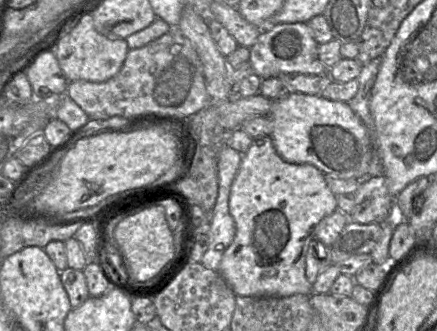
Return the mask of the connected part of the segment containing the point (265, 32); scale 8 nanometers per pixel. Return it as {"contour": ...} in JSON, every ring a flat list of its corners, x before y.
{"contour":[[281,23,262,29,253,46,249,48,254,73,261,79,278,76,280,73,301,73,329,76,329,69,318,58,318,42,307,23]]}

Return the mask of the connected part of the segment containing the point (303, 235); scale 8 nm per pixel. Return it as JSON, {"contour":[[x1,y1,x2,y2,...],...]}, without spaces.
{"contour":[[270,136,253,139,247,152,242,154,242,160,238,172,232,182,229,195,229,213,235,222,235,236,230,246,225,250,220,262,219,273,230,286,236,296,252,297,288,297,294,294,311,296,312,284,306,278,306,254,309,243,314,239,314,230,317,224,326,216,338,209,335,194,327,185,325,174,311,164,292,164,283,160,276,152]]}

